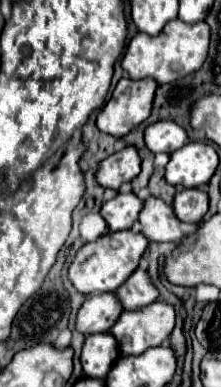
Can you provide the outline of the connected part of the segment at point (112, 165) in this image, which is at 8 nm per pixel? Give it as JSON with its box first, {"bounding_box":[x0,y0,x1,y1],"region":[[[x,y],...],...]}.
{"bounding_box":[96,147,140,189],"region":[[[124,147],[114,155],[98,163],[96,181],[104,189],[116,189],[122,183],[130,183],[140,173],[140,157],[134,147]]]}

